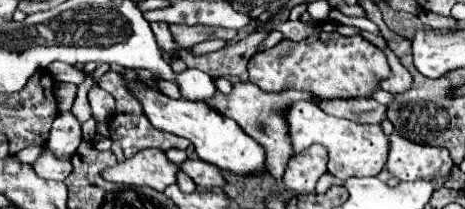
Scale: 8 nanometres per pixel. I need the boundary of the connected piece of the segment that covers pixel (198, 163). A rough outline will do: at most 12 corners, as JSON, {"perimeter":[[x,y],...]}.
{"perimeter":[[185,160],[181,170],[197,184],[223,188],[221,170],[203,160]]}

